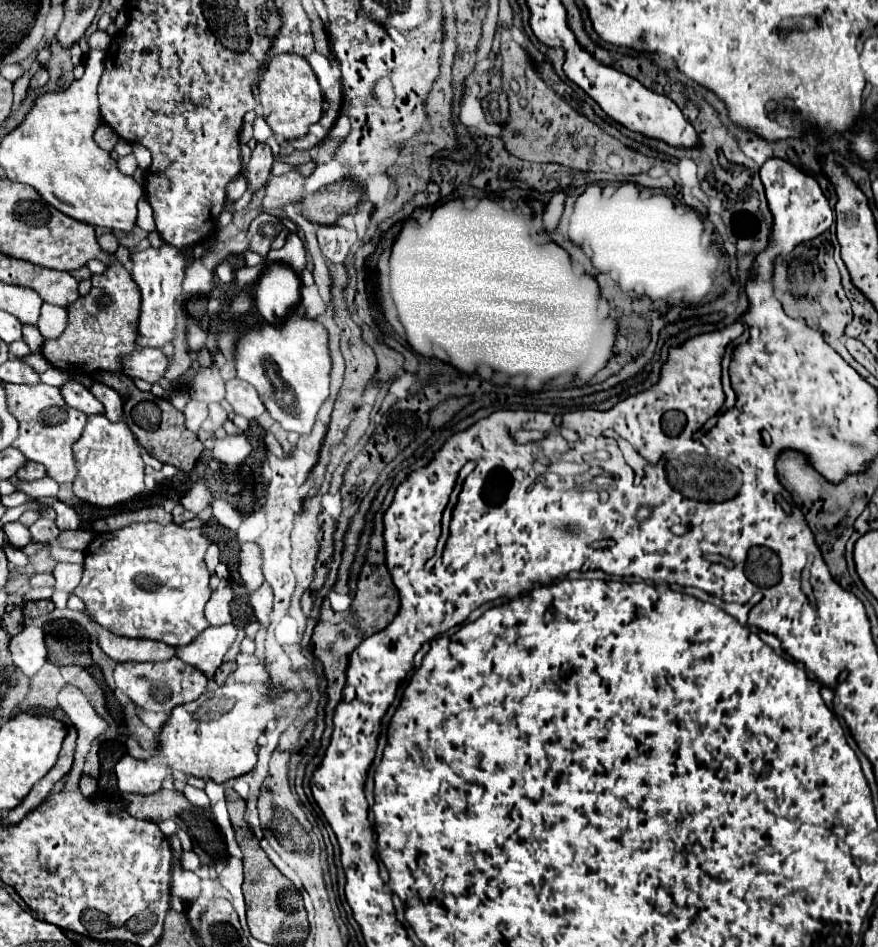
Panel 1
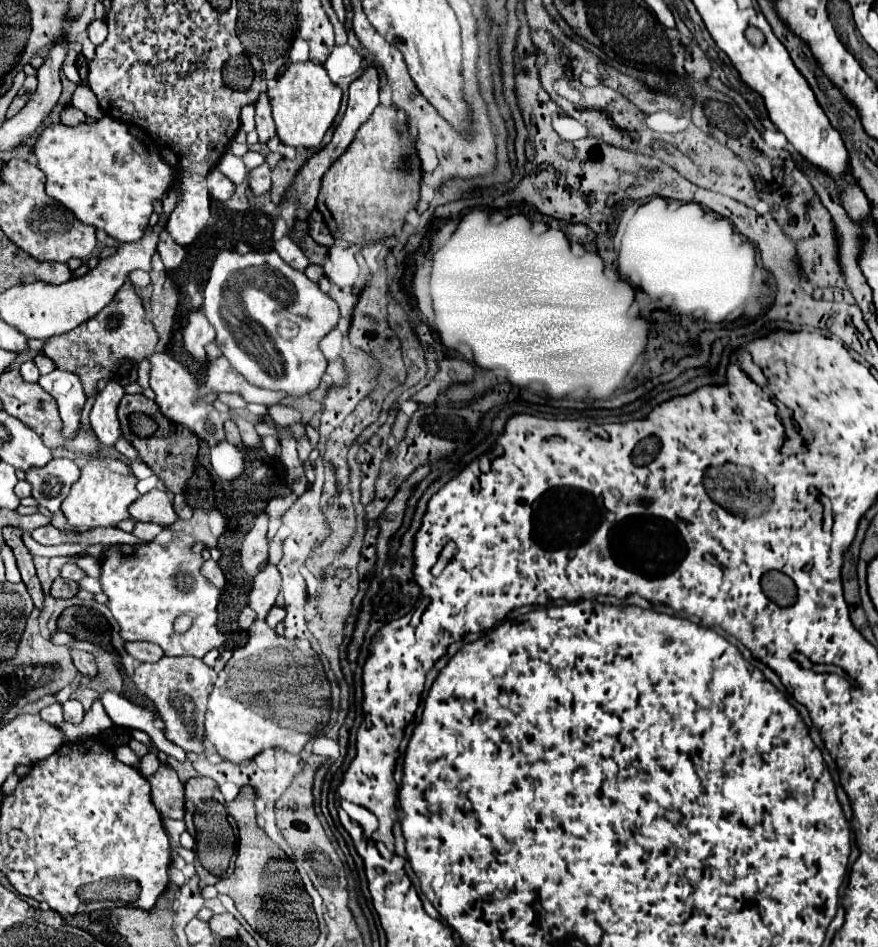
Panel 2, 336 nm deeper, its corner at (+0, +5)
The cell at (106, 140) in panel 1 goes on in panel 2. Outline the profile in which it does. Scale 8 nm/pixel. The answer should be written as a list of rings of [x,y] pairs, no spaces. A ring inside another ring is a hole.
[[[67,106],[67,108],[61,112],[61,122],[67,124],[67,126],[77,126],[77,124],[83,124],[85,120],[87,120],[87,116],[85,116],[81,110],[73,108],[73,106]]]

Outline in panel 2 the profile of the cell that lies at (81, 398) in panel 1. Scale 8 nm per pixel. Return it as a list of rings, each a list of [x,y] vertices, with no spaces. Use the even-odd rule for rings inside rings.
[[[109,382],[107,388],[99,390],[95,404],[91,408],[93,432],[105,446],[113,446],[115,440],[121,436],[119,422],[117,422],[117,406],[119,406],[123,394],[125,394],[125,390],[121,384]]]

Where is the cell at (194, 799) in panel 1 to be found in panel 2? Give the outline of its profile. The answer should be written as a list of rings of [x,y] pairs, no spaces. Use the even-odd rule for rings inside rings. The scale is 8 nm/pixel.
[[[105,692],[105,694],[101,694],[99,700],[101,700],[105,712],[109,714],[109,718],[111,718],[117,726],[127,726],[127,728],[143,730],[143,732],[147,732],[147,734],[153,738],[155,746],[157,746],[161,752],[165,752],[165,754],[177,758],[179,762],[185,760],[185,752],[181,752],[179,746],[173,746],[173,744],[165,738],[163,730],[155,726],[155,714],[153,714],[151,710],[141,708],[141,706],[135,706],[133,702],[129,702],[127,698],[123,698],[123,696],[115,694],[115,692]]]

